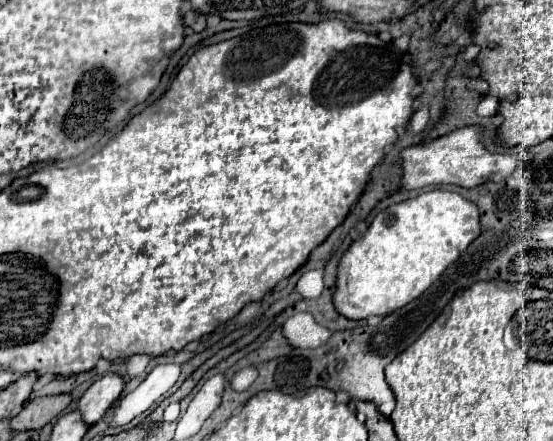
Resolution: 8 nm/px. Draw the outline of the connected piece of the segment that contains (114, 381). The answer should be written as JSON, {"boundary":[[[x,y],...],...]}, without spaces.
{"boundary":[[[103,375],[97,379],[81,399],[75,401],[75,409],[81,413],[85,425],[97,423],[107,409],[119,399],[123,391],[123,379],[119,375]]]}

